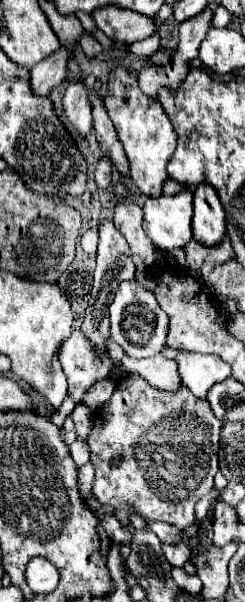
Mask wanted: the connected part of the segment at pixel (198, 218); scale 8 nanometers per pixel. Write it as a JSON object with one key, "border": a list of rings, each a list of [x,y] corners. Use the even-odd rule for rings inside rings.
{"border":[[[209,184],[193,190],[193,238],[203,246],[215,246],[225,238],[225,210],[217,192]]]}

